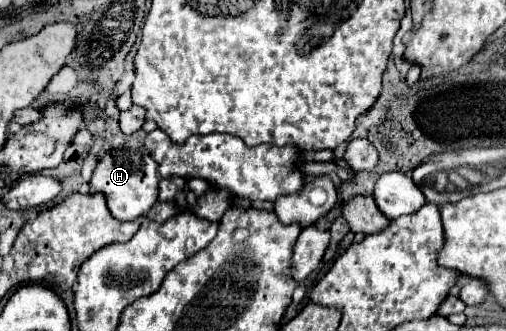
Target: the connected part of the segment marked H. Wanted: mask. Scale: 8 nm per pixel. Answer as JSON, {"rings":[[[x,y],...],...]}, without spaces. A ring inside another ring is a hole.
{"rings":[[[145,147],[113,149],[97,163],[93,177],[89,181],[89,187],[91,187],[91,193],[103,193],[107,197],[109,211],[115,219],[133,221],[141,215],[147,215],[147,211],[157,201],[157,193],[159,193],[157,165]]]}

